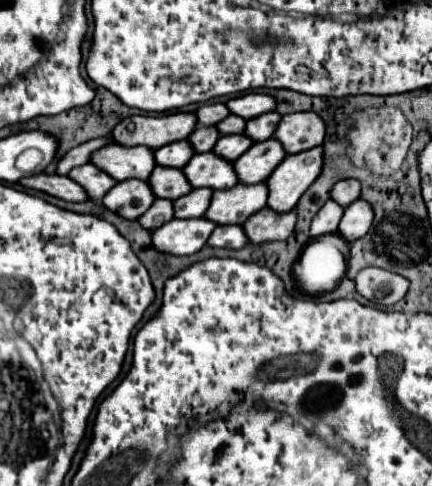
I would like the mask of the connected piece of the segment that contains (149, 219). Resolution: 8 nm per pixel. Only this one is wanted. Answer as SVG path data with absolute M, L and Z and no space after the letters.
M157 199L153 203L153 207L149 207L149 211L145 211L139 217L139 223L143 223L143 227L153 231L171 219L173 219L173 201L171 199Z

